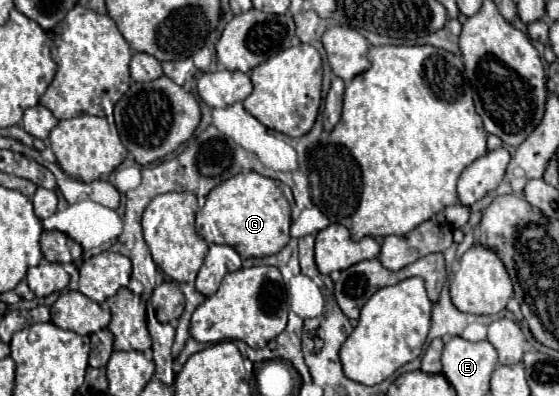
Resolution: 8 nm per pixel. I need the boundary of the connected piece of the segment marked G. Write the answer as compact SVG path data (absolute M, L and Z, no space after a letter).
M246 172L232 176L230 180L216 186L208 196L204 208L196 214L196 232L208 242L208 244L230 244L242 258L264 258L280 252L288 240L290 240L291 206L281 190L278 181L266 176L260 176L258 172Z

